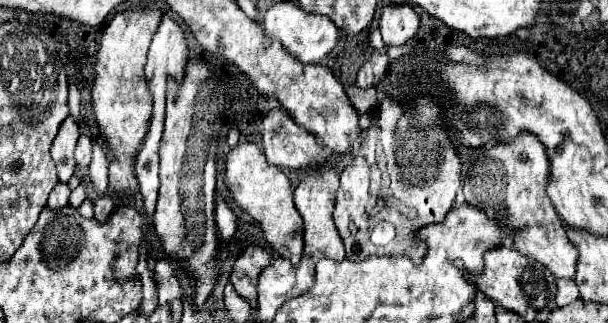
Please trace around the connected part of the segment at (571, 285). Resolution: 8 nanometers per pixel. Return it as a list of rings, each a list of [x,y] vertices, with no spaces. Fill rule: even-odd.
[[[557,279],[557,307],[565,307],[579,299],[579,287],[575,279]]]

